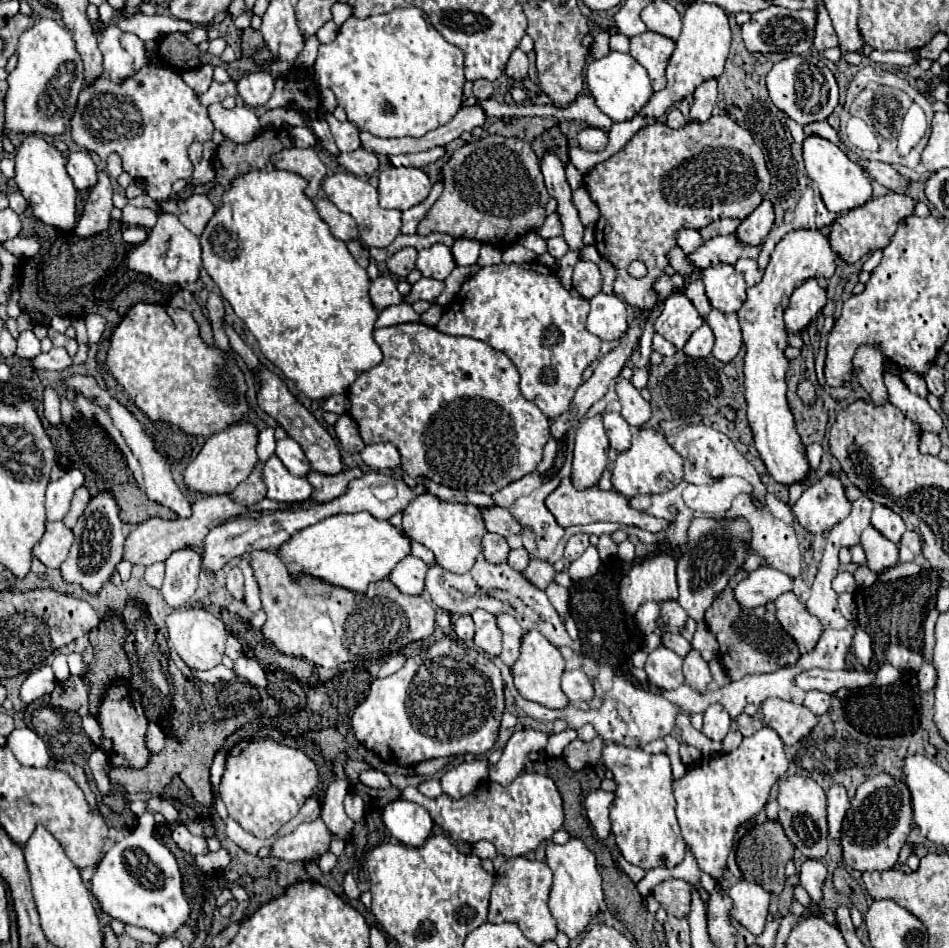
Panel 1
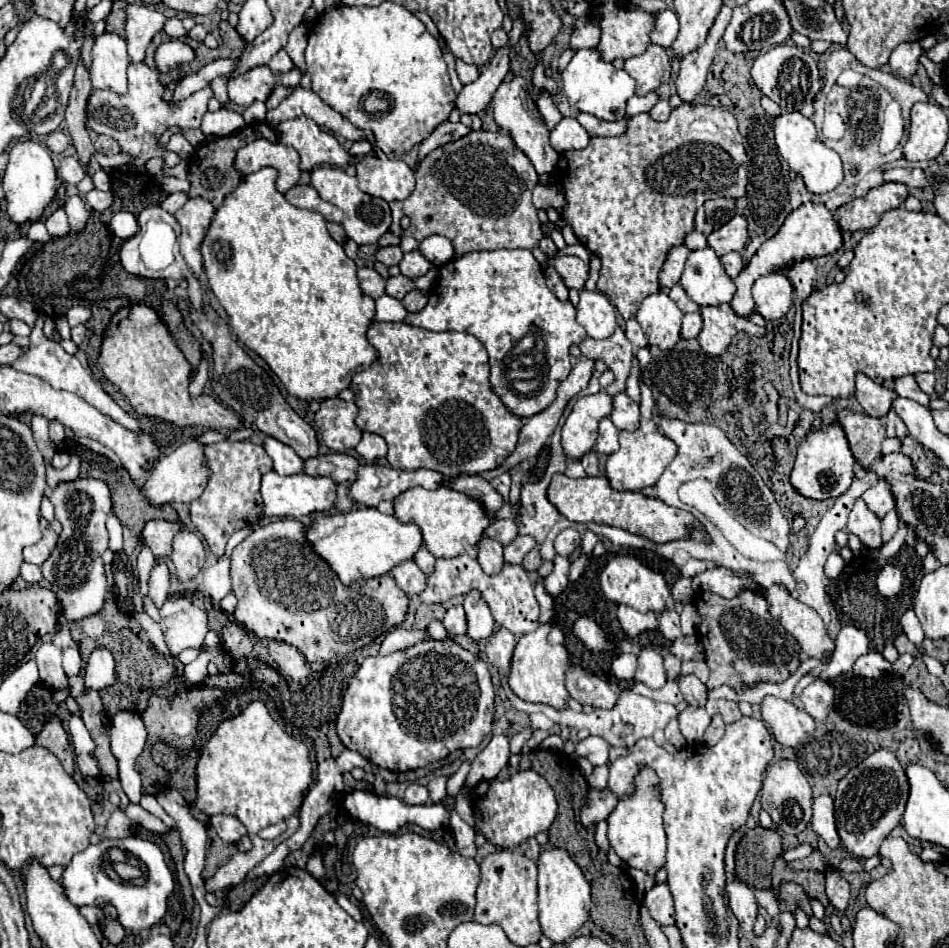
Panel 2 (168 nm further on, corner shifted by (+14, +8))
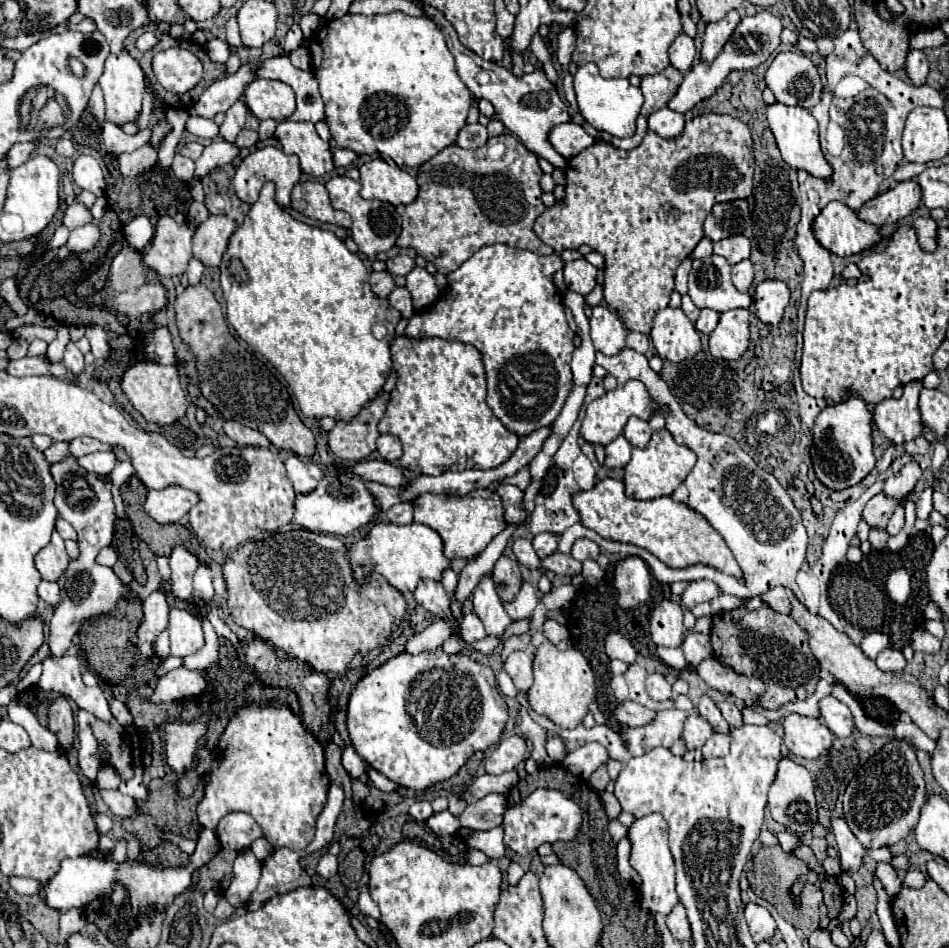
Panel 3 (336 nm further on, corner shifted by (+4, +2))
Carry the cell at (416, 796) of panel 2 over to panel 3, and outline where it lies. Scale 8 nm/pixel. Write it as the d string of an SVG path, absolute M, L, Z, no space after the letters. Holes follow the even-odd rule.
M418 800L410 808L410 816L414 820L418 820L418 822L426 822L426 818L430 818L432 814L434 814L434 810L432 810L432 806L430 806L428 800Z

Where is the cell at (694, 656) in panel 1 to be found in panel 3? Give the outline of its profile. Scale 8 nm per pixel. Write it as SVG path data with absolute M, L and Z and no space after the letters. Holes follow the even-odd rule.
M702 696L702 698L700 698L698 714L700 714L704 720L708 720L716 732L728 732L728 730L730 730L728 722L726 722L724 716L720 714L720 710L718 710L716 704L712 702L712 698L708 698L708 696Z

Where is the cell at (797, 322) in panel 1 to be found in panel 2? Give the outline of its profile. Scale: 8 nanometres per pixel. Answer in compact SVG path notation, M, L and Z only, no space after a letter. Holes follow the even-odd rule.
M772 272L762 276L752 286L756 312L766 320L782 318L792 304L792 284L784 274Z

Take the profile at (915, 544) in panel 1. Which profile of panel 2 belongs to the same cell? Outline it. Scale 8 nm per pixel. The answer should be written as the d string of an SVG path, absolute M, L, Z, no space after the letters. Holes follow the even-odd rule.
M892 508L884 518L882 518L882 540L888 542L898 530L898 510Z

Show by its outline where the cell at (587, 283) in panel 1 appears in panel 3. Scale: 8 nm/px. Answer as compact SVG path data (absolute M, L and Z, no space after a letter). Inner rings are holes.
M584 258L564 264L564 282L566 282L566 286L572 292L578 292L582 296L592 292L592 288L596 286L596 274L598 274L598 270L590 262L586 262Z

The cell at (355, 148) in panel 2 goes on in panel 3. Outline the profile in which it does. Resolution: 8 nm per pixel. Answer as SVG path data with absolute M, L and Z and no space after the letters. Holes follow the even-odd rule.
M340 148L340 150L334 150L334 164L336 164L336 168L346 168L346 166L350 166L354 160L358 158L358 154L354 152L354 150L344 150L344 148Z

